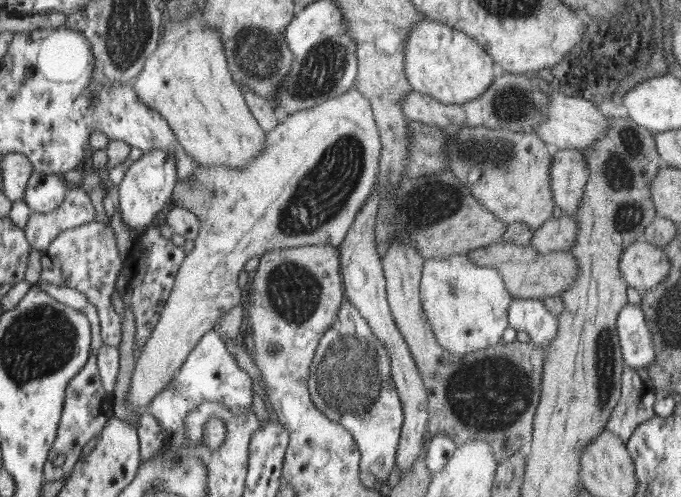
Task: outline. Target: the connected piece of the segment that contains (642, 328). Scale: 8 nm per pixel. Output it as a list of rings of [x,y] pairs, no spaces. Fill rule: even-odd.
[[[626,304],[617,315],[617,331],[626,366],[644,368],[656,360],[656,347],[645,320],[645,311],[638,304]]]

